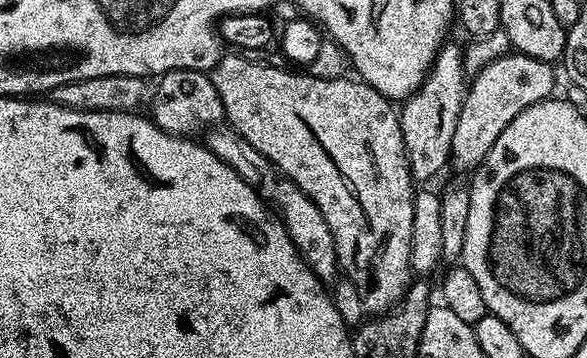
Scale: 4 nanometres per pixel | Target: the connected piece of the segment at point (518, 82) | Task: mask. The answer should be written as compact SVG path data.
M508 51L474 74L457 119L457 131L453 131L450 164L468 171L478 169L485 155L489 155L493 143L497 143L501 131L505 131L521 111L533 103L548 100L554 94L551 92L555 89L555 73L551 69L554 69L552 62Z

